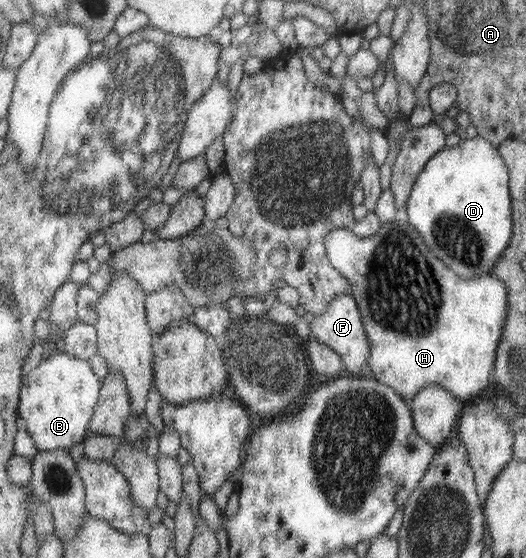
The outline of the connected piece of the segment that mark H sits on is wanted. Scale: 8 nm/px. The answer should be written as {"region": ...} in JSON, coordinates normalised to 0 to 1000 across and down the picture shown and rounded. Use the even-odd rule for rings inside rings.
{"region":[[[768,391],[732,400],[726,412],[707,427],[684,427],[681,421],[658,410],[631,414],[620,427],[620,444],[629,475],[650,487],[667,505],[667,518],[671,518],[667,527],[675,529],[675,536],[679,536],[683,554],[686,554],[686,563],[690,565],[694,590],[698,590],[700,600],[703,602],[707,631],[702,656],[717,681],[743,692],[743,695],[751,697],[760,708],[766,708],[766,713],[779,719],[819,688],[850,694],[850,699],[857,701],[857,704],[875,717],[907,710],[911,703],[918,703],[918,699],[933,688],[933,674],[939,672],[947,622],[954,613],[956,584],[960,584],[964,559],[968,559],[968,538],[964,538],[968,520],[964,520],[962,507],[956,505],[956,502],[930,489],[922,489],[918,496],[905,496],[895,502],[873,498],[873,491],[865,491],[846,470],[838,470],[838,466],[827,459],[827,452],[808,437],[808,430],[800,427],[800,419]]]}

